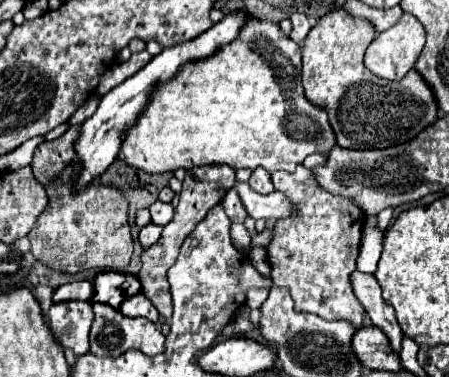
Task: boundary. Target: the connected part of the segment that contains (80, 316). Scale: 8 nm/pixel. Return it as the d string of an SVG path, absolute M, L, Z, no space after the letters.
M56 303L48 311L50 329L56 341L72 349L76 355L88 353L88 333L92 325L92 305L86 303Z

